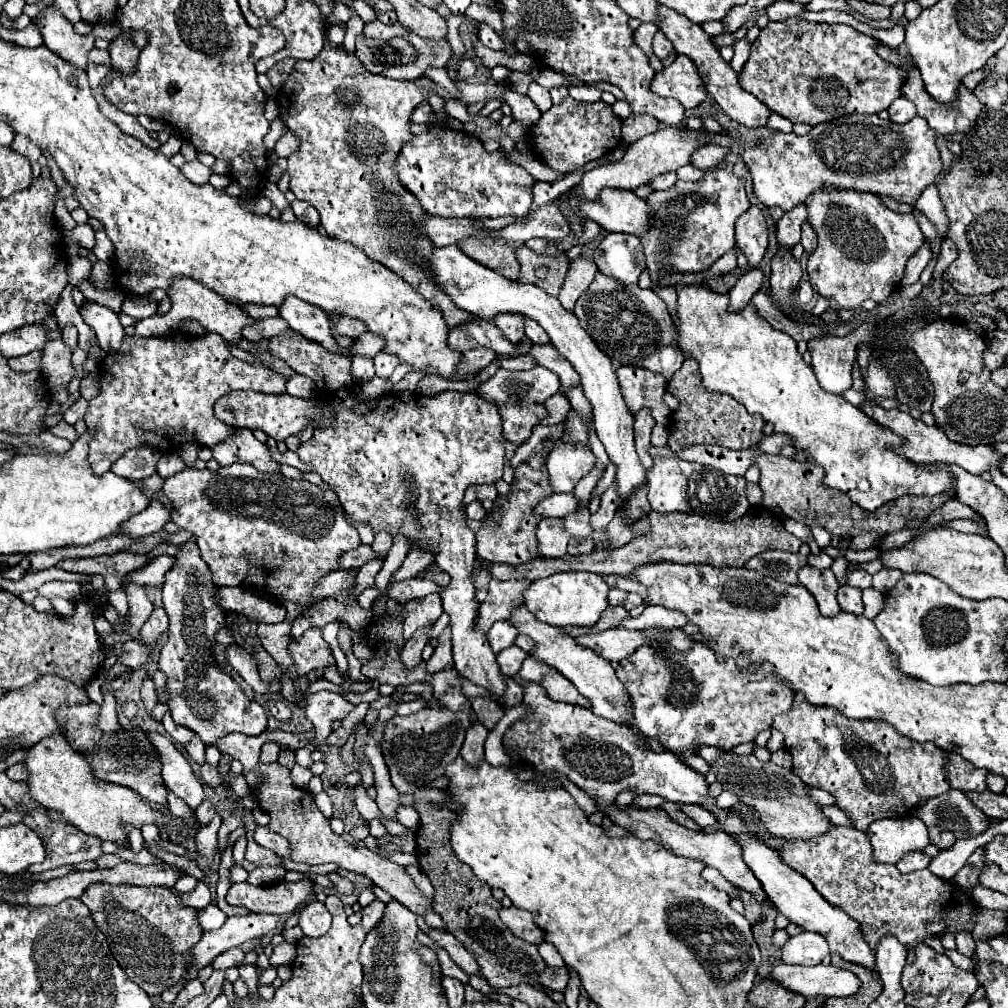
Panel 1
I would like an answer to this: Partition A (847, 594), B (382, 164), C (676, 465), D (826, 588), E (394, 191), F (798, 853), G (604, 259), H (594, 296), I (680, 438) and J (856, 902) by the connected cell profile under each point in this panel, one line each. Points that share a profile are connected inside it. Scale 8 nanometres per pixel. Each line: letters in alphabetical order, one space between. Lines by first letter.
A
B E
C
D
F J
G
H
I

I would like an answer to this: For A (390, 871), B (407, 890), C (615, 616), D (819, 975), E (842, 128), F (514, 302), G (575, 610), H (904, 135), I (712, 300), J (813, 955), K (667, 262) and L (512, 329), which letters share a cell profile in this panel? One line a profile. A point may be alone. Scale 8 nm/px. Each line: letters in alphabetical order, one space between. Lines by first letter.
A B
C
D
E H
F
G
I
J
K
L

